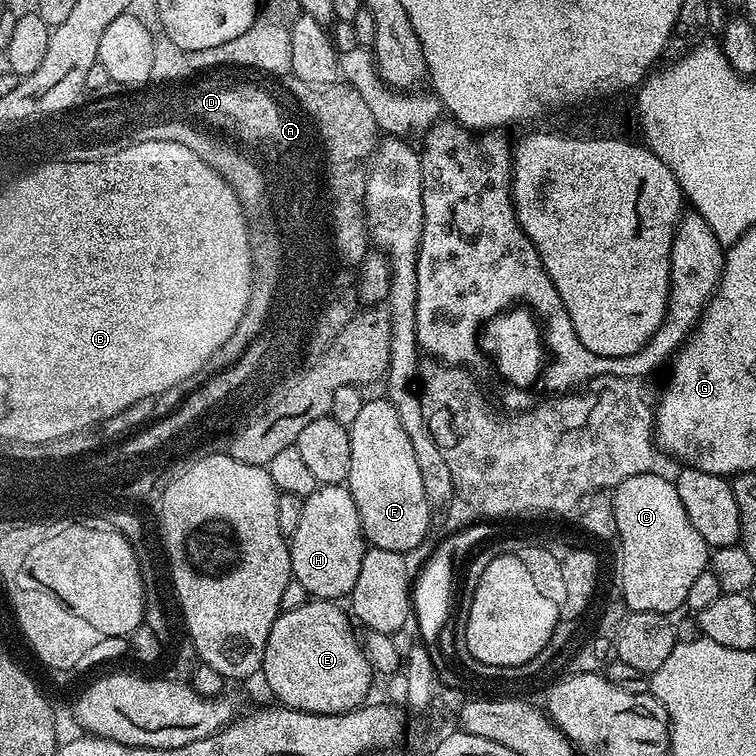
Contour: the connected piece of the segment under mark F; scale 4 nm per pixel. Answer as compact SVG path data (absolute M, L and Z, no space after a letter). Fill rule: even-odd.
M386 398L380 400L365 399L362 411L350 426L350 470L346 486L352 492L354 502L358 506L360 525L364 528L364 539L371 547L395 552L410 553L421 547L428 536L428 523L434 515L428 502L428 495L422 484L422 474L418 470L418 462L414 458L414 446L410 446L410 438L406 430L402 430L402 422L398 418L398 410Z

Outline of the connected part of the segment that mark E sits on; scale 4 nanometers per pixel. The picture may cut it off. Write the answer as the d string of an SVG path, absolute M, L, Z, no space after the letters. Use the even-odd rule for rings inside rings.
M309 605L298 610L281 612L271 626L276 632L276 652L288 654L290 660L290 690L316 690L316 704L344 704L340 708L312 708L310 713L346 713L361 707L371 693L370 686L374 671L365 658L361 647L350 642L349 638L332 622L316 614Z

